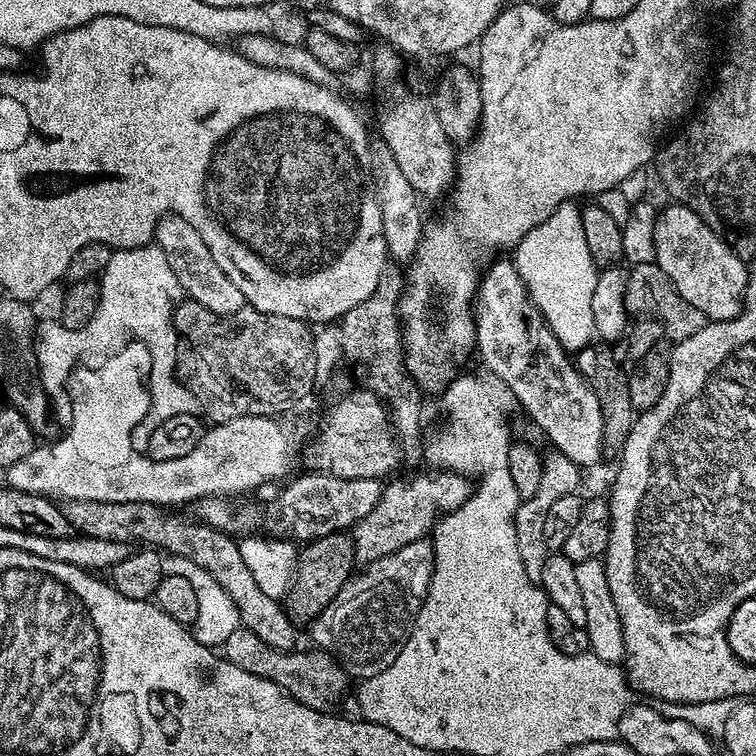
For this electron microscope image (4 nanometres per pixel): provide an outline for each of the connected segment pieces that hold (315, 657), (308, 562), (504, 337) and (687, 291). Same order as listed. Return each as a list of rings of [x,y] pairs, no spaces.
[[[239,626],[230,634],[226,643],[226,658],[232,664],[247,673],[257,674],[274,682],[284,692],[289,693],[304,706],[309,706],[318,713],[333,713],[337,708],[348,688],[350,678],[343,667],[335,660],[335,657],[317,648],[310,650],[293,650],[291,652],[280,651],[276,647],[267,646],[261,638],[248,628]]]
[[[347,531],[331,532],[317,540],[309,540],[299,549],[296,570],[292,573],[292,585],[288,588],[286,611],[293,621],[311,622],[320,615],[342,590],[342,586],[353,575],[352,564],[357,561],[354,542]]]
[[[515,267],[496,268],[492,280],[487,280],[482,284],[482,298],[474,304],[478,356],[492,371],[489,373],[504,385],[511,399],[515,403],[517,400],[525,414],[544,431],[555,451],[566,454],[570,462],[584,470],[601,463],[604,419],[594,390],[575,363],[570,362],[569,353],[558,342],[554,330],[550,330],[535,302],[525,298]]]
[[[679,202],[669,203],[669,208],[661,207],[656,217],[654,226],[654,250],[656,259],[654,263],[674,282],[678,294],[690,302],[690,306],[695,306],[697,310],[702,310],[702,314],[709,321],[733,320],[744,311],[744,292],[748,289],[749,265],[746,266],[745,257],[734,251],[732,246],[723,240],[694,210],[690,210],[686,205]]]

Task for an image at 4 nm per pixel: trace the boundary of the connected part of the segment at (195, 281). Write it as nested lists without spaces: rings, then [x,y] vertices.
[[[175,214],[165,216],[156,228],[154,240],[162,254],[166,254],[166,262],[170,262],[170,270],[174,270],[176,283],[186,293],[187,299],[206,306],[206,310],[219,316],[229,316],[245,307],[242,290],[238,290],[238,286],[234,286],[234,282],[230,282],[230,278],[222,274],[222,266],[214,262],[210,246],[202,242],[202,234],[198,234],[198,230],[194,230],[194,226],[186,222],[186,218]]]

